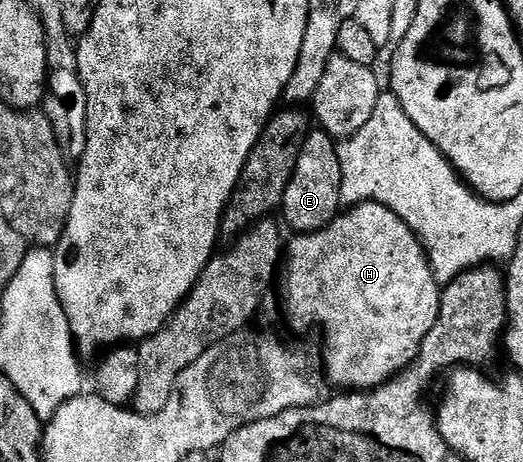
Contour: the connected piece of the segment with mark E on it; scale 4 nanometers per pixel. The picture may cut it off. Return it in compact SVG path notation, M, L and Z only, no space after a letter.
M314 130L306 138L306 146L302 146L302 154L298 154L294 178L290 178L290 186L286 186L282 205L283 223L288 223L296 234L322 230L341 211L341 194L342 166L338 162L337 141L323 130Z

